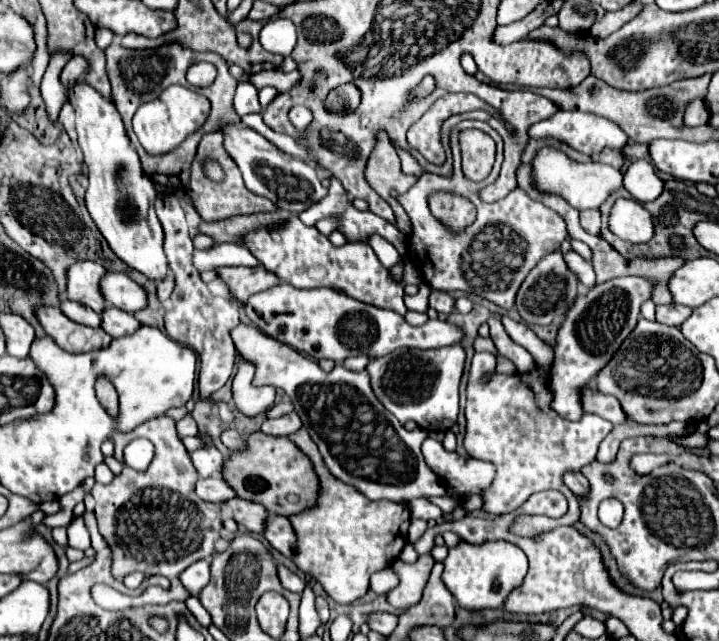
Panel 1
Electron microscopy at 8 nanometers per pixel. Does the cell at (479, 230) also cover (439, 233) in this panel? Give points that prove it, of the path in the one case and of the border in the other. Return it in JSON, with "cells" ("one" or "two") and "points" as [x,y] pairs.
{"cells":"one","points":[[471,233]]}

